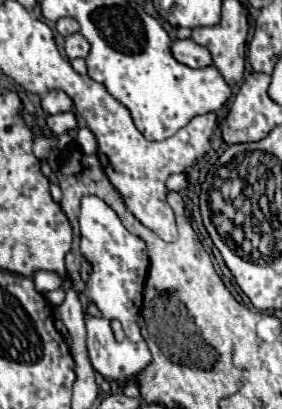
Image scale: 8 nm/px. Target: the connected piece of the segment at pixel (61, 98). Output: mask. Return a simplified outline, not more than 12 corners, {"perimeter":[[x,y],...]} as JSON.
{"perimeter":[[60,90],[48,92],[42,98],[46,114],[72,110],[72,100]]}

